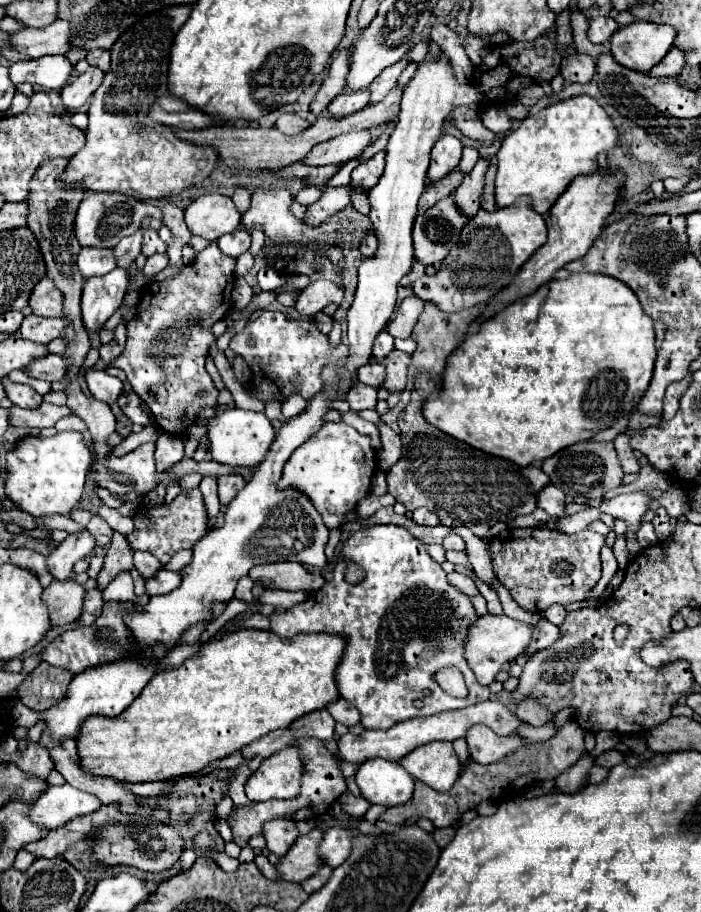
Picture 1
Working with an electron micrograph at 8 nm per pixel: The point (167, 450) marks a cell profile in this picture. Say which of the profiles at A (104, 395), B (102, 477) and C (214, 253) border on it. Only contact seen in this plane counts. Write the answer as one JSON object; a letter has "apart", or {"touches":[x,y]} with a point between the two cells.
{"A":"apart","B":{"touches":[155,464]},"C":{"touches":[172,435]}}

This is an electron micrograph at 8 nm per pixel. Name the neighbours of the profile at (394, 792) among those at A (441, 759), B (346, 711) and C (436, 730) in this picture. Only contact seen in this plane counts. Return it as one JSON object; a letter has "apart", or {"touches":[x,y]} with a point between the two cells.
{"A":{"touches":[407,771]},"B":"apart","C":{"touches":[380,757]}}

